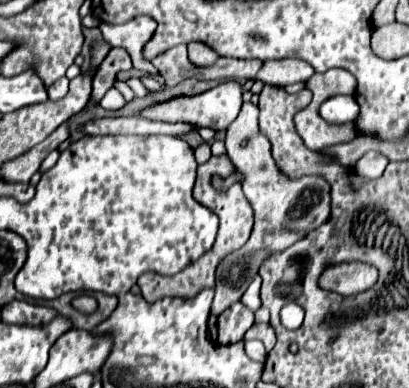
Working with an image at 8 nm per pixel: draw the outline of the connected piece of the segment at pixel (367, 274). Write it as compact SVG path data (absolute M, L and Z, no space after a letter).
M342 262L324 270L318 280L322 290L330 290L342 296L364 292L376 284L378 270L364 262Z

